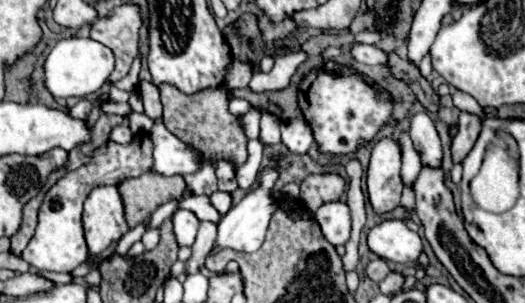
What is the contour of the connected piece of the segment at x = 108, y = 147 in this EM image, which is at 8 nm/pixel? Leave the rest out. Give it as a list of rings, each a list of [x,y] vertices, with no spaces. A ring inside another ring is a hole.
[[[136,133],[128,145],[108,141],[90,155],[92,159],[76,171],[66,171],[44,195],[38,209],[36,231],[22,251],[22,259],[38,271],[60,271],[70,273],[88,259],[88,249],[82,231],[82,203],[94,187],[118,185],[128,177],[138,177],[152,169],[152,141],[148,133]]]

